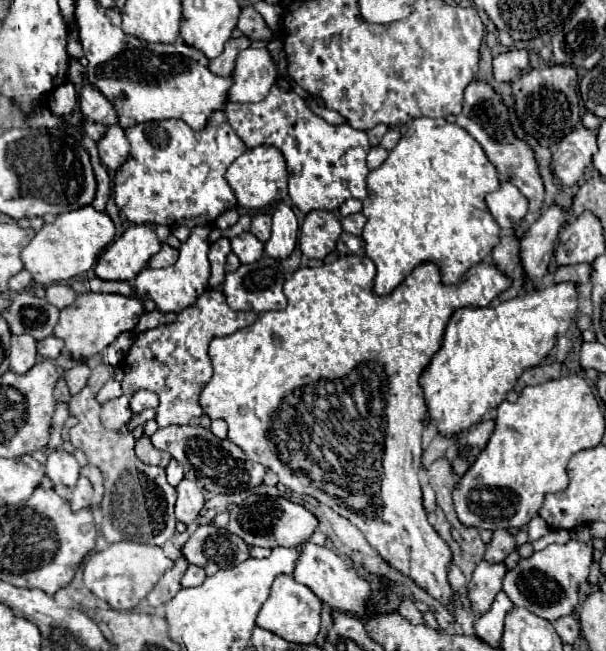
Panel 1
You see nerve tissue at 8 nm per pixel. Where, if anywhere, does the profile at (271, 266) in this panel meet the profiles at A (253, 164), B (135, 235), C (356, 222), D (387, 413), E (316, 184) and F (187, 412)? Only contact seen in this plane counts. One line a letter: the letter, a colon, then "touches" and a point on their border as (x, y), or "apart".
A: apart
B: apart
C: apart
D: touches (285, 297)
E: apart
F: touches (232, 308)

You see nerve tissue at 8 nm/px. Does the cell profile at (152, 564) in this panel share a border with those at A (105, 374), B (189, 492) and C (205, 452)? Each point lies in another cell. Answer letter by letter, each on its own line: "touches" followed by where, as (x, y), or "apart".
A: touches (140, 542)
B: apart
C: apart

